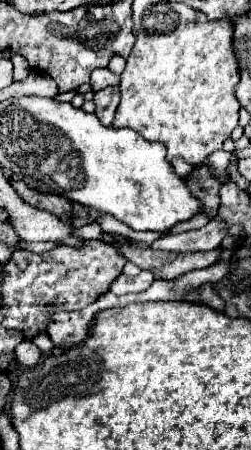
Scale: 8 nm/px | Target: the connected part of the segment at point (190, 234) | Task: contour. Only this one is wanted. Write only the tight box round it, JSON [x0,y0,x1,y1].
[152,215,228,253]

